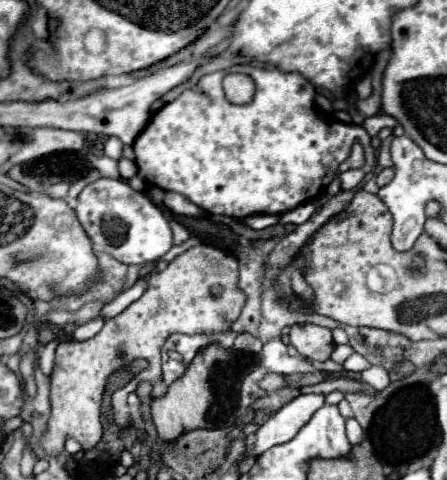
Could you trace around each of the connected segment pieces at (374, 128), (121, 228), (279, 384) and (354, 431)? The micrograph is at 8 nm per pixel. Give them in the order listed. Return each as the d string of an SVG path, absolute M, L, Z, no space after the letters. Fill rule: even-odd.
M383 114L383 116L371 116L371 118L367 118L367 120L363 122L363 128L365 128L371 136L377 136L379 130L385 128L385 126L387 126L387 128L395 128L395 126L397 126L395 118Z
M99 178L87 184L77 198L75 212L91 236L95 250L105 252L123 264L147 264L159 260L173 246L173 234L163 212L147 198L147 194L133 190L125 180Z
M267 374L265 378L263 378L263 382L261 382L261 388L265 388L267 392L275 392L275 390L279 390L279 388L283 388L287 382L285 382L285 378L281 376L281 374Z
M355 418L347 420L347 438L349 438L349 442L351 442L353 446L359 444L361 438L363 438L363 428L359 426L359 422L357 422Z

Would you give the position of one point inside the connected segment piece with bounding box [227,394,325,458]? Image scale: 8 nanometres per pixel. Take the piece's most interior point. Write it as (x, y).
(280, 427)

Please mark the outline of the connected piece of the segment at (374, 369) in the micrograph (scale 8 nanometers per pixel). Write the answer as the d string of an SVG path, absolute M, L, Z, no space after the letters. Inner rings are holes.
M371 366L371 368L365 370L361 376L363 376L363 380L369 382L375 390L385 390L385 388L389 386L389 382L391 382L387 370L381 368L381 366Z

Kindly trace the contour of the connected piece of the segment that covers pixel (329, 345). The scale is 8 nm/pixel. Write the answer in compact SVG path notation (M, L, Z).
M295 324L289 332L291 344L297 348L297 352L305 358L315 358L317 362L329 360L335 344L331 330L315 324Z

